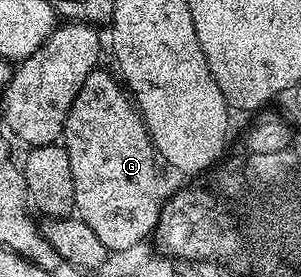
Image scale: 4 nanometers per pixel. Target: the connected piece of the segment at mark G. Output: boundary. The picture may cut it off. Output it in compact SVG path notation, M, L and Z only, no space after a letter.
M98 68L87 76L87 80L83 80L83 88L79 88L79 96L75 96L75 100L71 104L71 112L65 121L65 132L63 135L63 145L67 156L71 160L71 180L75 180L76 217L85 222L87 228L91 228L91 232L95 232L95 236L99 236L99 240L103 240L103 244L109 251L122 247L130 247L133 244L146 241L150 229L156 227L163 203L163 195L161 196L161 174L157 171L157 166L159 167L157 149L153 146L149 129L145 126L145 120L141 116L140 109L135 105L134 99L127 93L126 87L119 81L118 75L116 73L113 74L108 74L104 68Z

